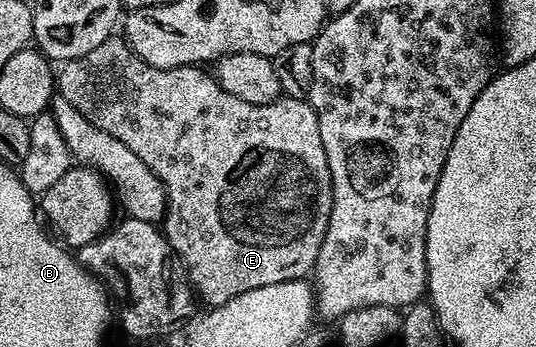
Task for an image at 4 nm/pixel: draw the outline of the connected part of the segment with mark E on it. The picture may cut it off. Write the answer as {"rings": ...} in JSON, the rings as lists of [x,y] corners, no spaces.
{"rings":[[[110,36],[99,44],[99,48],[91,48],[87,56],[79,56],[75,60],[64,63],[56,71],[55,86],[60,97],[71,100],[75,108],[95,128],[103,128],[103,132],[111,132],[115,140],[123,140],[155,176],[165,186],[167,209],[163,219],[163,233],[174,255],[185,265],[184,273],[187,281],[195,291],[196,297],[202,298],[206,307],[221,306],[227,300],[239,296],[243,292],[251,292],[251,288],[264,288],[267,284],[280,282],[295,282],[304,279],[312,271],[315,260],[319,256],[319,248],[325,239],[325,233],[331,220],[333,207],[333,181],[327,164],[327,152],[323,152],[323,140],[319,136],[319,120],[315,116],[312,106],[304,98],[290,98],[282,96],[276,102],[256,106],[247,104],[247,100],[239,100],[239,96],[231,96],[217,83],[216,77],[209,74],[208,69],[196,66],[180,66],[174,70],[155,68],[147,64],[140,56],[129,47],[129,43],[121,36]]]}

